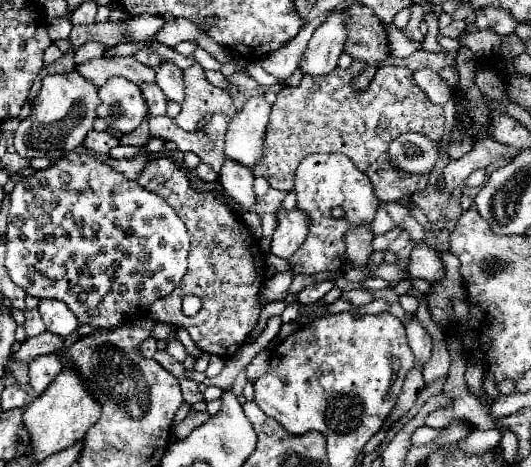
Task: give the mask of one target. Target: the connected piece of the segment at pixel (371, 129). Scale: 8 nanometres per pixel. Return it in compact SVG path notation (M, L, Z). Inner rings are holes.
M352 61L348 69L336 67L332 73L324 77L302 77L298 87L282 87L272 105L270 121L264 137L264 155L258 165L254 165L254 177L264 177L272 189L292 191L294 189L294 173L298 163L312 153L344 153L348 155L362 173L366 173L374 185L376 197L380 201L402 201L412 193L424 191L428 185L428 177L410 177L400 173L390 165L390 157L386 157L386 145L402 133L422 133L440 141L444 137L444 111L440 105L434 105L428 95L414 83L412 71L406 67L378 67L370 87L364 93L356 93L350 89L350 81L366 69L364 61Z

